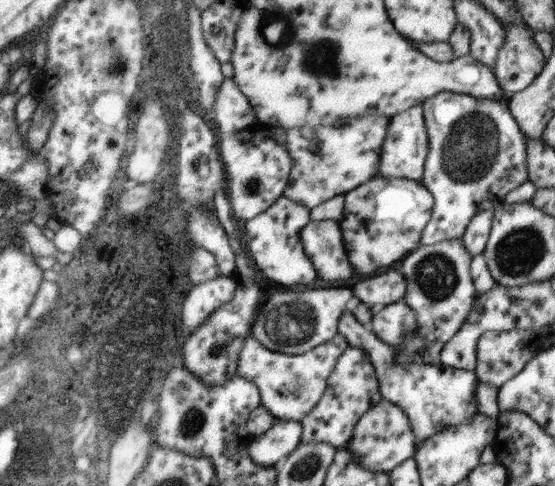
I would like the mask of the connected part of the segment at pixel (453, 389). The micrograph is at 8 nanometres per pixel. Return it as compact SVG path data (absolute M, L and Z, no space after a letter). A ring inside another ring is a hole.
M347 313L341 317L339 333L347 339L349 347L361 349L369 355L381 397L385 401L399 405L409 417L411 429L417 437L415 449L419 449L419 445L423 441L427 441L429 437L439 433L443 427L455 427L455 425L467 423L471 417L475 417L475 413L479 413L479 407L475 401L475 385L479 383L479 379L475 373L451 369L451 367L445 367L441 363L427 365L423 361L401 365L397 361L397 349L383 343L375 333L371 333L371 329L365 329L353 317L353 313Z

